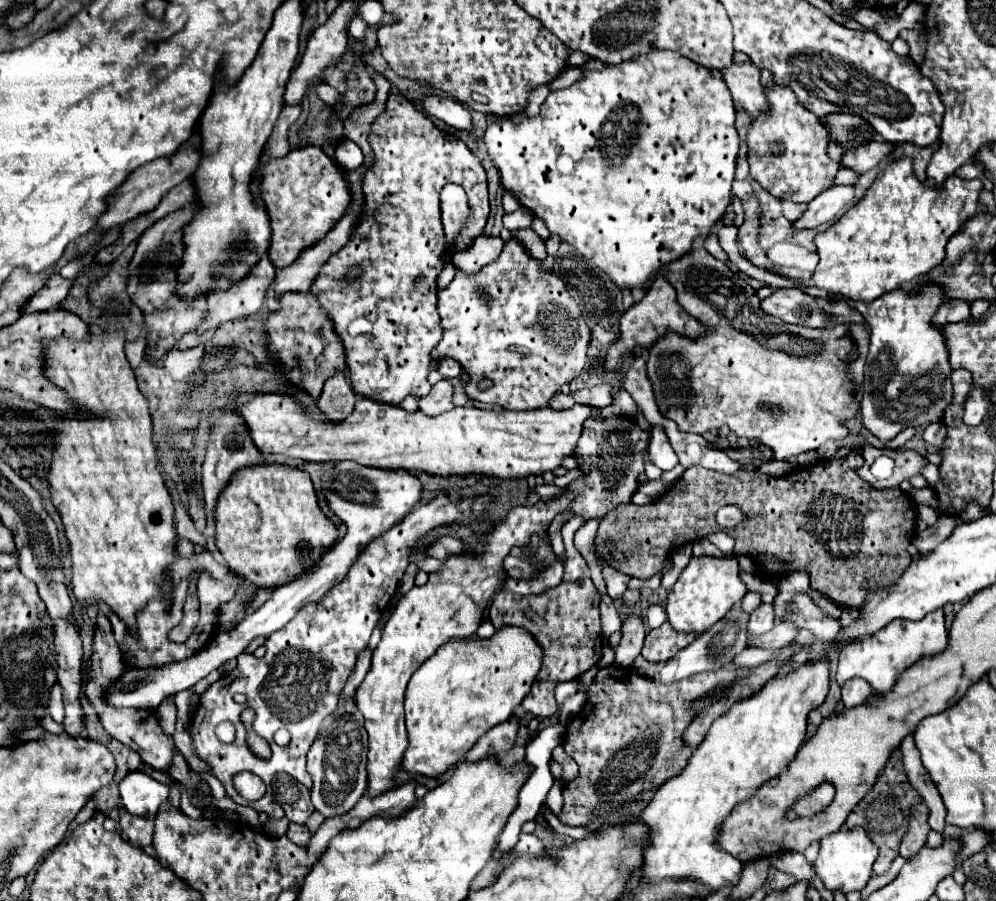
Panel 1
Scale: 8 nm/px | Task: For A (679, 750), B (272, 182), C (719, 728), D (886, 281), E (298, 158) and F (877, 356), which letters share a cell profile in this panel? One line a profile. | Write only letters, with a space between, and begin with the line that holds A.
A
B E
C
D
F

